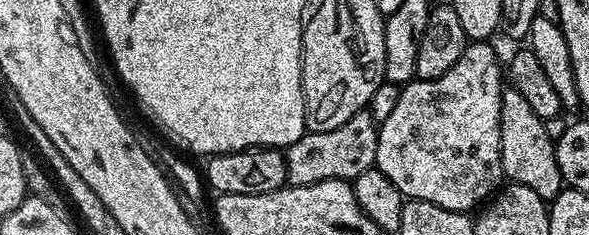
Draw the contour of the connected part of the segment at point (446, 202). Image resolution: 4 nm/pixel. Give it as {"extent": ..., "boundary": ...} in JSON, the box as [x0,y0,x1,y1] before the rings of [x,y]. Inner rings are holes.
{"extent":[375,40,504,212],"boundary":[[[488,40],[473,41],[466,47],[461,58],[444,75],[438,76],[437,79],[413,80],[407,83],[400,91],[397,106],[391,110],[390,116],[386,116],[384,122],[379,123],[375,169],[382,171],[389,178],[390,184],[394,184],[394,188],[398,188],[398,192],[403,194],[405,199],[438,204],[438,208],[446,208],[447,210],[472,212],[497,189],[496,181],[501,181],[504,178],[504,169],[500,163],[500,95],[502,93],[500,78],[502,82],[502,62],[496,59],[496,50],[491,46],[492,44]]]}

